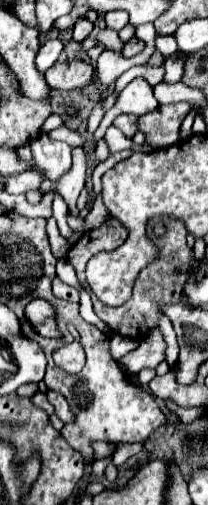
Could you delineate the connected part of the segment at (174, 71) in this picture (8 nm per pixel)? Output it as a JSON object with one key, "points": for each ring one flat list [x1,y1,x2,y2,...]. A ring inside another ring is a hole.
{"points":[[181,50,173,52,171,56,167,56,165,62,163,62,163,70,165,70,163,82,165,84,181,82,181,78,183,78,183,64,185,64,185,54]]}

